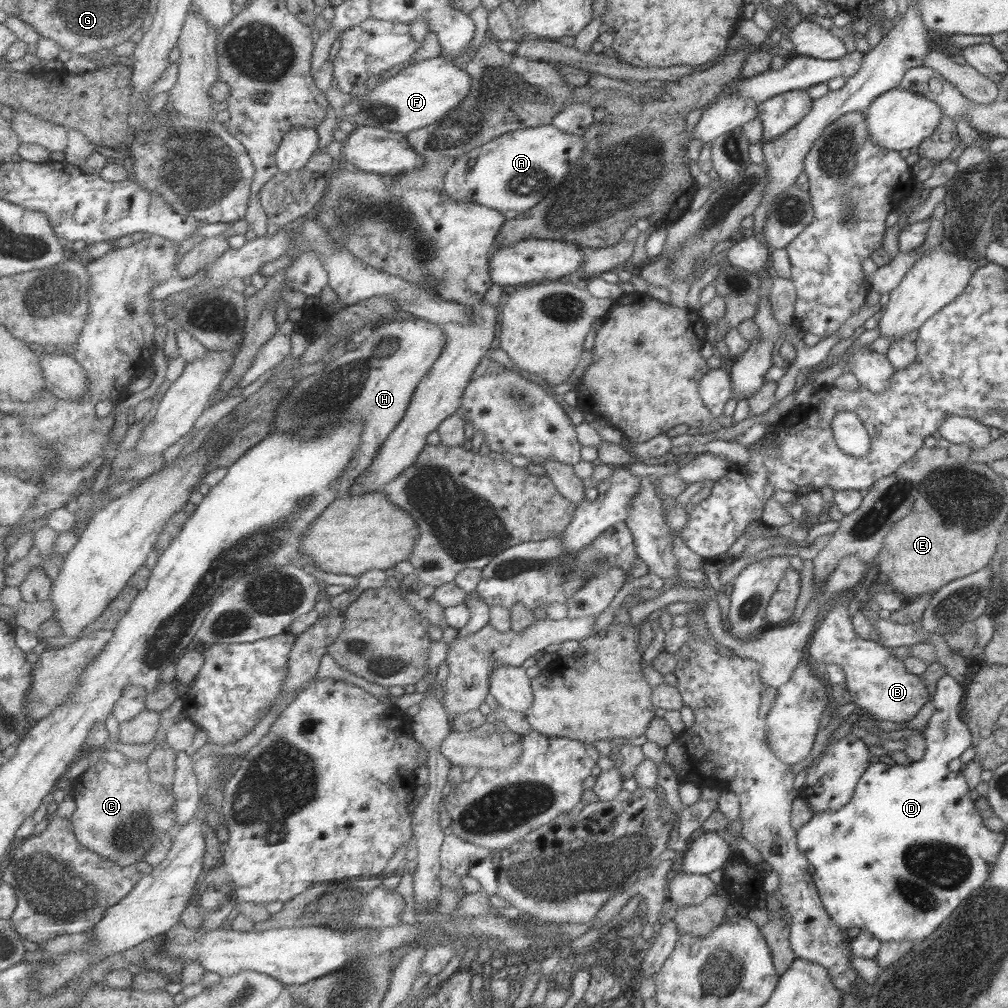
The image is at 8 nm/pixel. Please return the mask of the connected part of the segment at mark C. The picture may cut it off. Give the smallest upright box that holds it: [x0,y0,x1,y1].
[71,757,179,865]

